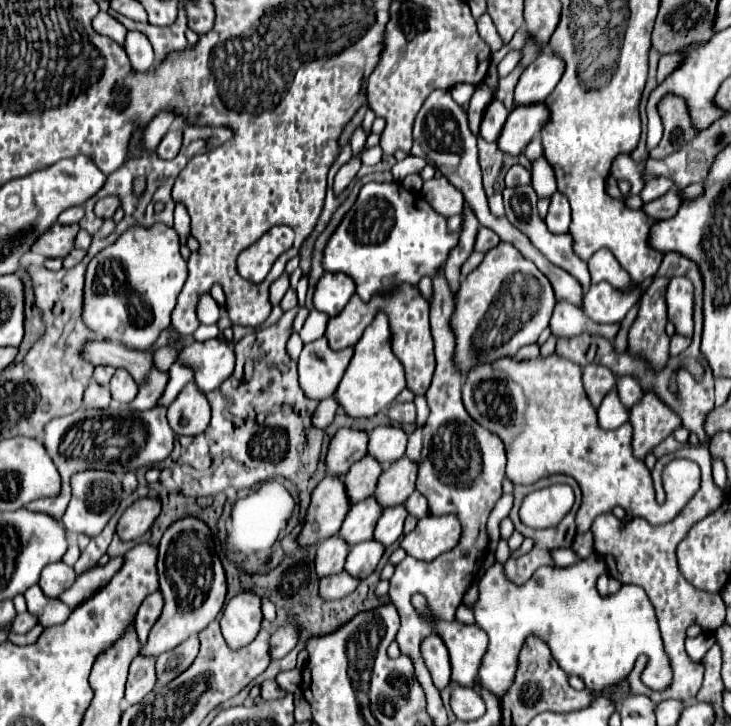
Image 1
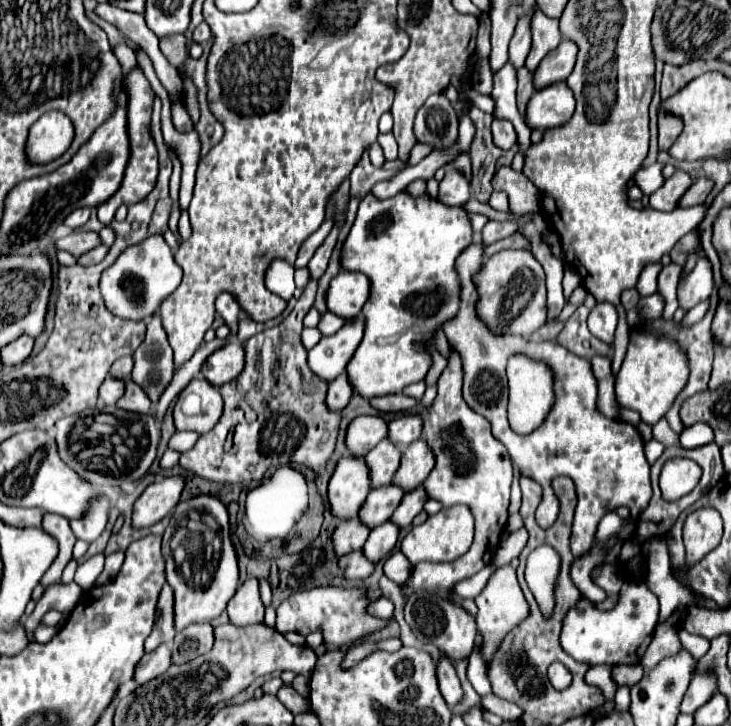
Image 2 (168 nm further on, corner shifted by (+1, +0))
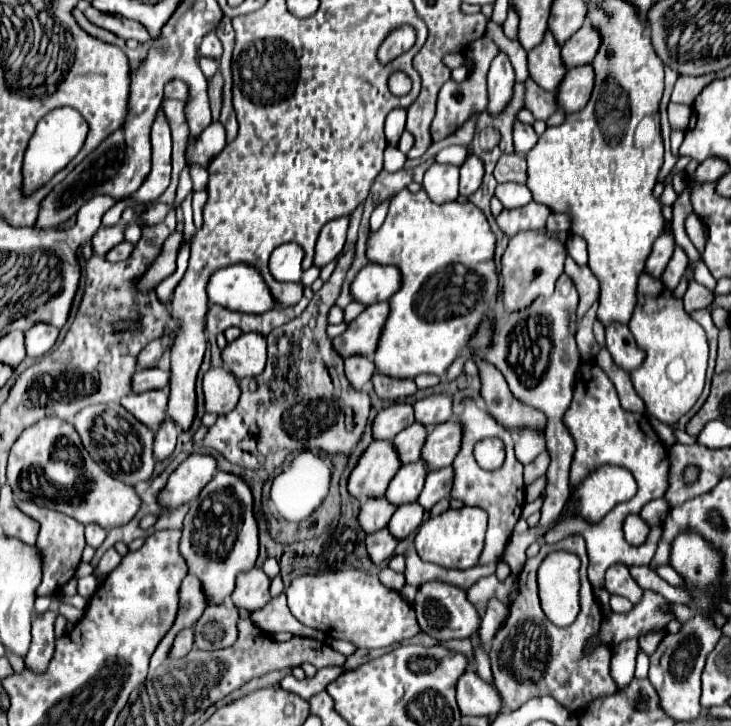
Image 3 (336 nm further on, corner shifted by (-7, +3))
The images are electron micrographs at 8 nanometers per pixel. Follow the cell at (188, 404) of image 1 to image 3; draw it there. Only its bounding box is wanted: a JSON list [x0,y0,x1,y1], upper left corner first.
[204,369,240,415]

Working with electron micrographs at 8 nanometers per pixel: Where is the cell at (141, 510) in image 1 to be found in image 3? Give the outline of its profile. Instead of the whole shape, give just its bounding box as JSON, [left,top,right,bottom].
[160,453,216,507]

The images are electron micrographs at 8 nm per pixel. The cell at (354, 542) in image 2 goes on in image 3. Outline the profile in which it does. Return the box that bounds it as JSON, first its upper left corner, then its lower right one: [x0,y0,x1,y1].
[360,497,398,533]

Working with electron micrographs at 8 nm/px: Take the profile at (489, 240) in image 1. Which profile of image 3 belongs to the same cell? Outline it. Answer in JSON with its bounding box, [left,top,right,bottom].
[496,201,548,237]

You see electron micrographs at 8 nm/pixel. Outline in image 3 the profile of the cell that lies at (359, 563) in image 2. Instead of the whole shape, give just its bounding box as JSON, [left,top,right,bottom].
[366,527,398,563]

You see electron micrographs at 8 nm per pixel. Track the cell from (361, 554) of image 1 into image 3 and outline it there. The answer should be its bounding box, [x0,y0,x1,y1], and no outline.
[388,503,424,539]

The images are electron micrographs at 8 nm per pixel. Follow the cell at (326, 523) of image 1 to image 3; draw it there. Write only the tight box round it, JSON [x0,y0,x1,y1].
[348,441,402,499]

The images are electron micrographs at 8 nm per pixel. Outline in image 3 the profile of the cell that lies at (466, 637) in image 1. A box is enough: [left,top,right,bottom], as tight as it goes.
[414,581,480,641]

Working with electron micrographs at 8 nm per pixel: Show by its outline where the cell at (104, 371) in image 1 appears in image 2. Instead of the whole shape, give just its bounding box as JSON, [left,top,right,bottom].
[110,356,132,380]

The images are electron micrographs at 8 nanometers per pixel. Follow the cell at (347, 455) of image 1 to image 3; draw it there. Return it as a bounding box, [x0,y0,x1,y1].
[372,403,414,441]

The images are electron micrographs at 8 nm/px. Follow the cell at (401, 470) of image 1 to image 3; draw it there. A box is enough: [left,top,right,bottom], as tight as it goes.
[422,421,462,469]

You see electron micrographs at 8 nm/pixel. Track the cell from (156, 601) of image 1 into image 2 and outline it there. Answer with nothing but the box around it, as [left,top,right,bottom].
[146,584,176,652]

